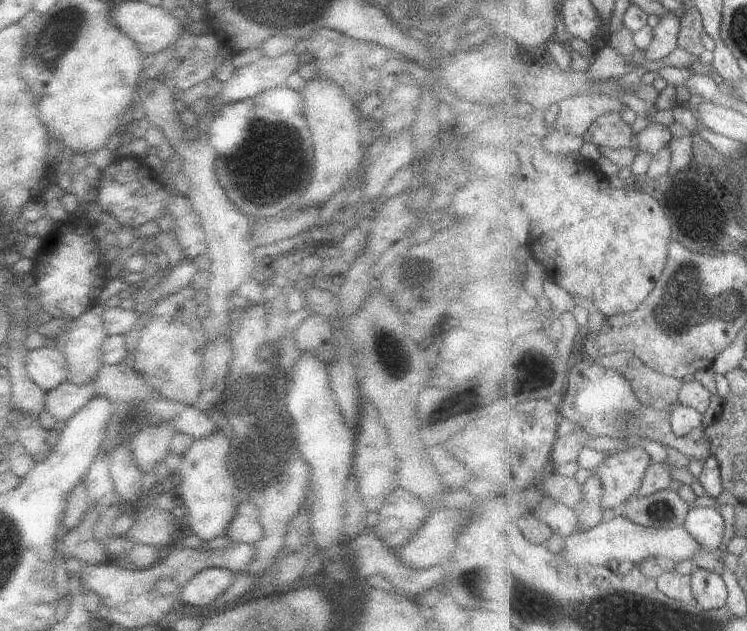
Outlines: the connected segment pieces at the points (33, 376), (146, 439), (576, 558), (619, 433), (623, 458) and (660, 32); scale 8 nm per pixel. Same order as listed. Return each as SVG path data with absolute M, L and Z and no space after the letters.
M54 346L29 352L26 368L30 380L46 392L68 381L68 361L63 350Z
M162 422L158 426L144 426L138 430L131 442L134 462L142 472L157 471L158 466L165 462L170 451L172 440L176 434L170 422Z
M620 516L620 518L612 520L612 522L604 522L604 524L596 526L596 528L592 528L590 532L570 536L570 538L568 538L568 544L566 544L566 548L564 548L564 552L562 552L560 556L564 556L566 562L570 562L570 564L574 564L574 566L580 566L580 568L584 568L584 566L588 566L588 564L602 564L602 566L606 566L606 564L610 564L612 560L620 560L620 562L630 560L630 562L639 565L640 562L645 561L646 558L652 557L659 557L662 560L675 560L678 564L680 562L688 562L694 565L692 558L694 558L698 552L702 551L708 552L708 550L704 550L704 545L698 542L698 539L694 538L693 534L688 532L685 526L681 526L680 528L659 529L641 525L629 518L622 518L622 516Z
M576 357L569 372L569 385L560 408L562 417L577 422L592 436L610 436L619 439L629 436L649 438L650 441L655 440L668 448L676 448L690 461L708 460L713 456L713 447L710 446L710 438L706 436L707 428L704 428L704 425L686 436L678 435L672 424L674 406L664 410L646 406L638 398L634 383L630 382L624 373L600 366L594 361Z
M640 446L628 447L623 451L618 451L602 462L596 468L596 476L602 480L604 484L604 498L602 506L604 508L616 508L624 506L626 502L638 494L644 484L646 475L649 473L650 467L653 465L654 458L650 449L641 448Z
M681 11L672 12L660 19L655 27L654 42L645 50L648 62L658 62L670 56L679 46L679 36L682 32L683 22Z

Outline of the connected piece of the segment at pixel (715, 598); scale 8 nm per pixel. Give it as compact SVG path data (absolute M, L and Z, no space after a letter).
M694 567L692 572L694 594L704 610L719 609L728 602L728 584L722 574Z

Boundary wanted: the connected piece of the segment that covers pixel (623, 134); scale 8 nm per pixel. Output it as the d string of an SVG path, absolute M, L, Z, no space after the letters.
M606 112L583 134L583 138L607 149L636 148L640 151L638 132L634 132L631 125L624 120L620 112Z

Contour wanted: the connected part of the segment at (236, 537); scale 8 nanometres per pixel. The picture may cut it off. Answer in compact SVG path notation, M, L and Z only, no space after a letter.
M249 498L241 500L234 514L234 520L230 522L230 528L226 532L226 538L234 544L253 544L258 542L263 534L264 529L260 524L258 508Z

